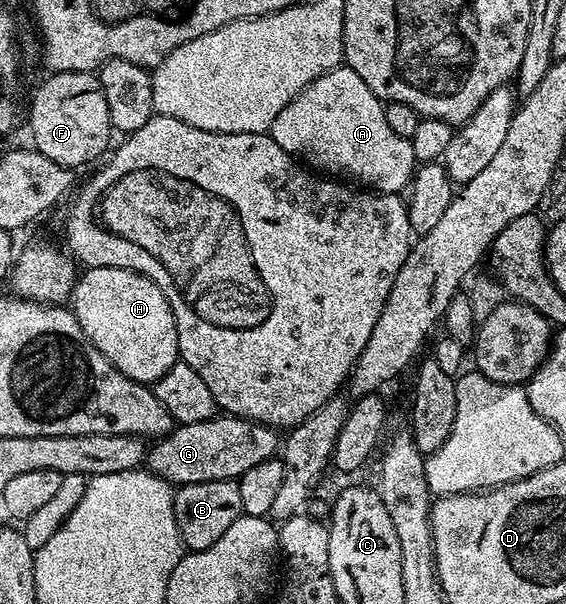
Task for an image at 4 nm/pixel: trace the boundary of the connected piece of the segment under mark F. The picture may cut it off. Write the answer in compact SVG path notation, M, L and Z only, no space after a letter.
M55 72L47 77L30 100L33 147L44 154L44 158L50 158L60 166L81 169L81 164L96 159L102 151L105 153L111 147L108 104L104 102L97 79L89 72Z

